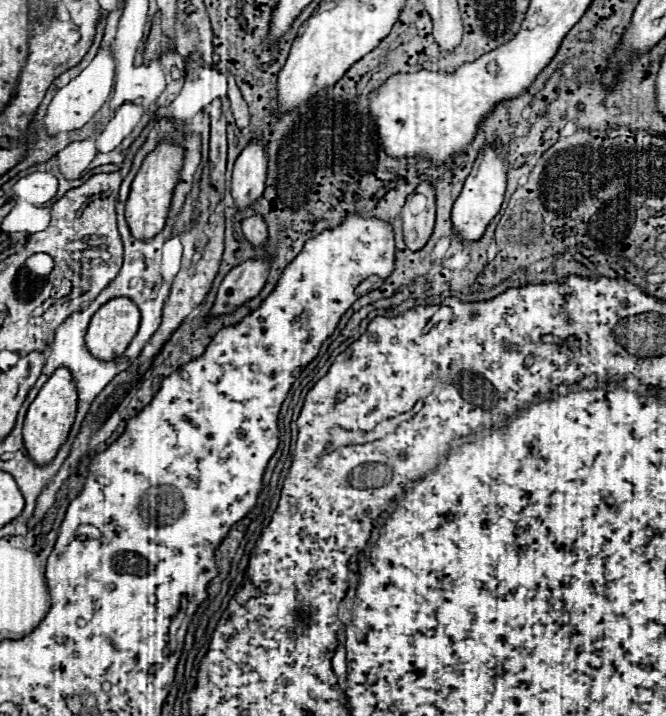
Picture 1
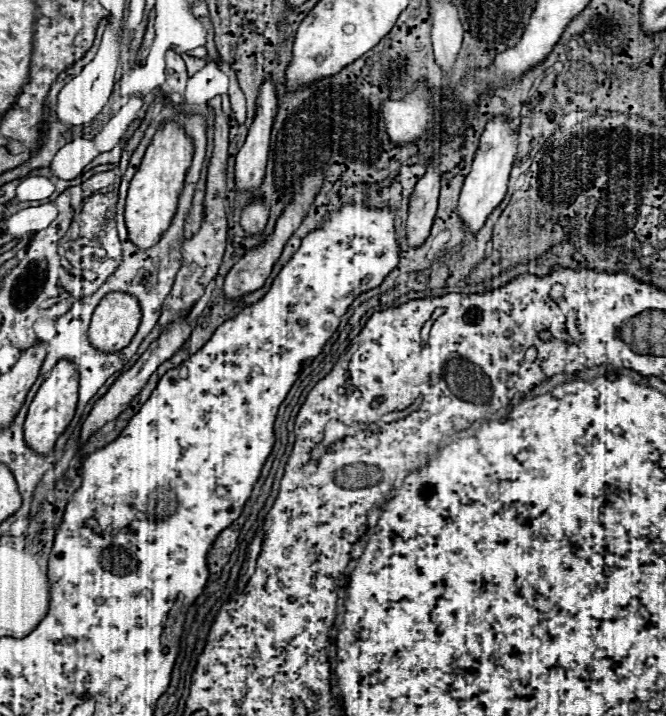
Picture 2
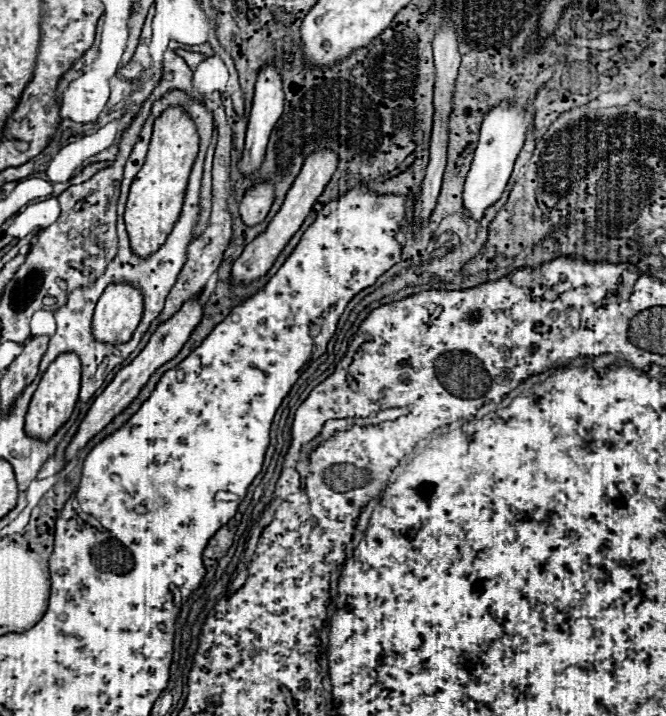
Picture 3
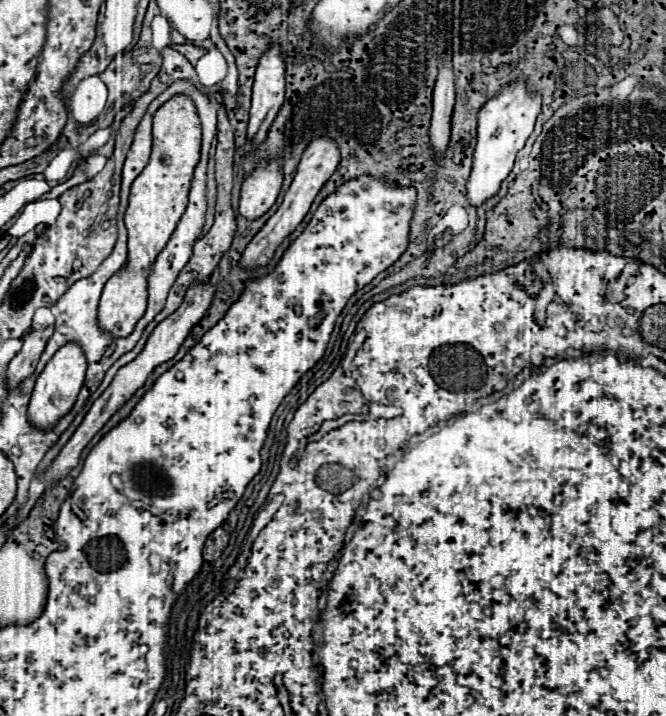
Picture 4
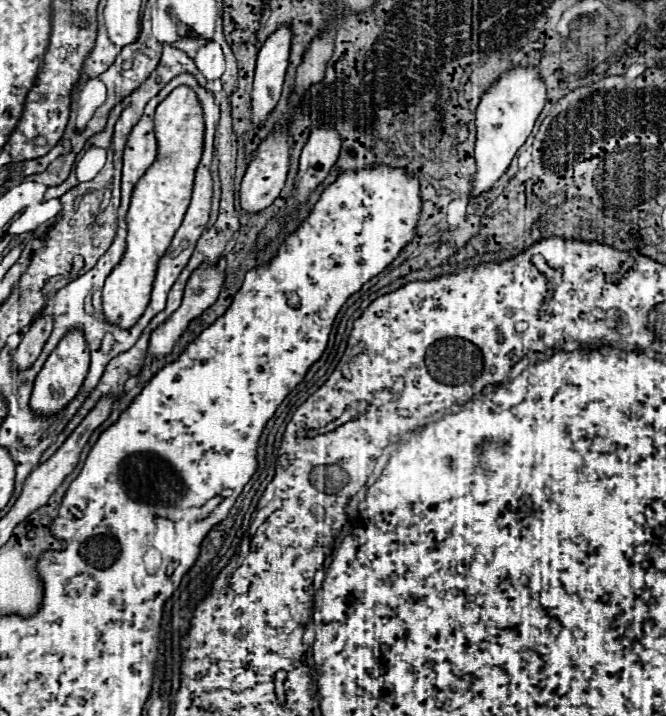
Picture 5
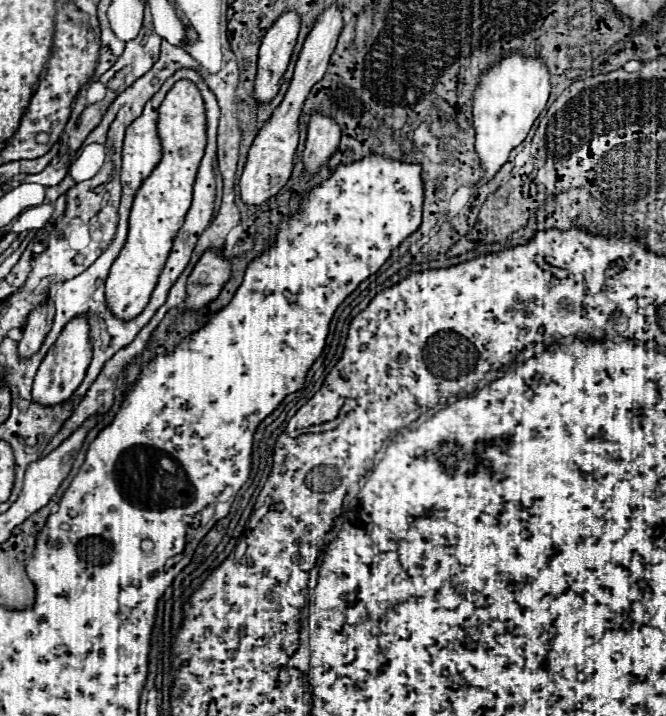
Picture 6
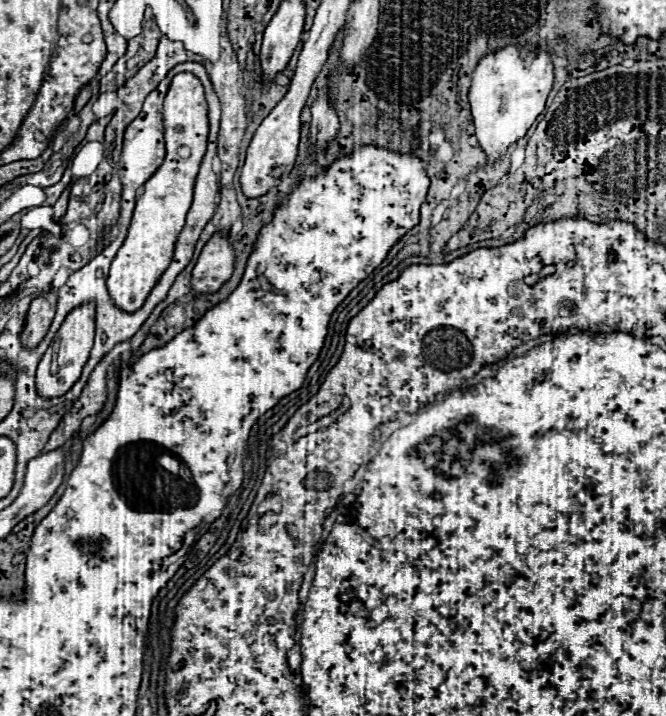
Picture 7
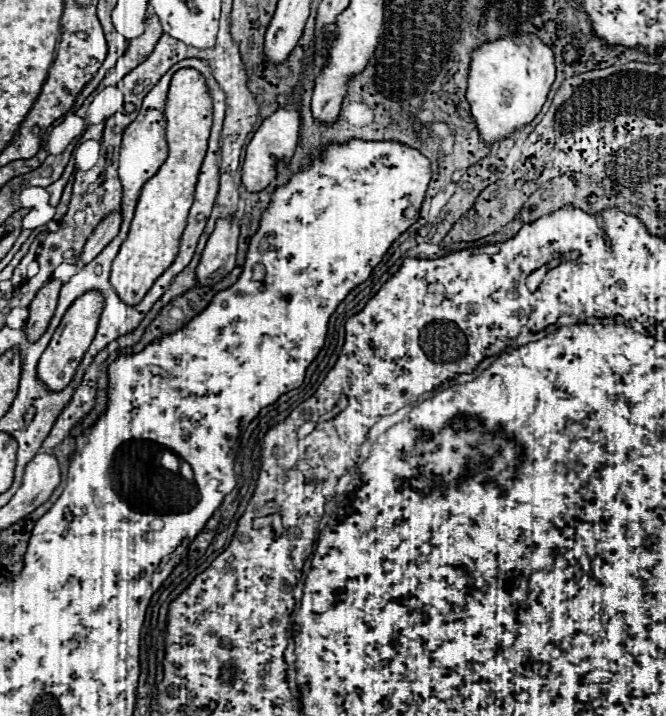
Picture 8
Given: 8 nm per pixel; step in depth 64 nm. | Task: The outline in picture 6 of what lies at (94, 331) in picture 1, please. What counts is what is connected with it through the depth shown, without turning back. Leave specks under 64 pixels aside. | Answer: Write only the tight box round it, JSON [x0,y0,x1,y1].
[106,80,206,320]

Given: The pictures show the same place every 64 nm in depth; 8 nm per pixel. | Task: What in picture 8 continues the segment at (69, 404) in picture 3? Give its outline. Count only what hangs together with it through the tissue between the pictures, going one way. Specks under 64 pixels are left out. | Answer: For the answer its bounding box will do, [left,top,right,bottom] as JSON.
[38,292,104,392]

